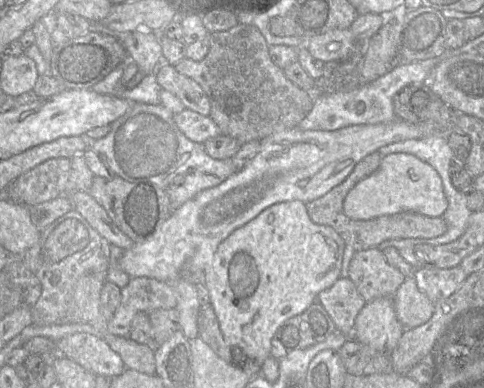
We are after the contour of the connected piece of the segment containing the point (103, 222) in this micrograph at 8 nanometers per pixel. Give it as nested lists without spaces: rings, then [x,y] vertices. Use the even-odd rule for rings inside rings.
[[[74,192],[69,195],[73,209],[79,212],[103,238],[123,251],[135,242],[125,235],[110,219],[105,209],[88,192]]]

